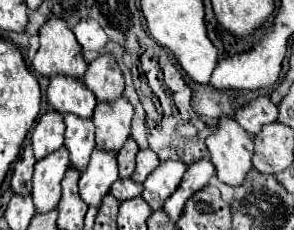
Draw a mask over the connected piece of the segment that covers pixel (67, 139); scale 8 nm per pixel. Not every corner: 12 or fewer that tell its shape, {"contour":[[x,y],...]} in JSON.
{"contour":[[64,116],[70,164],[84,170],[94,150],[94,124]]}

